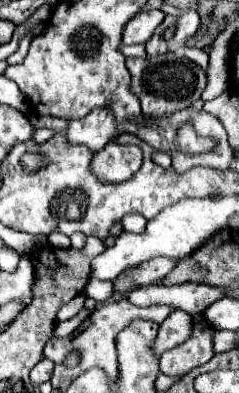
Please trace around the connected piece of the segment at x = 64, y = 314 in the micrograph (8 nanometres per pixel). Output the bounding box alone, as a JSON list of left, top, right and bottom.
[57,293,87,321]

